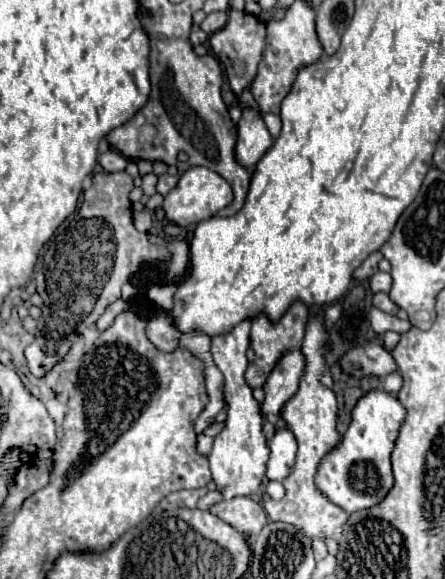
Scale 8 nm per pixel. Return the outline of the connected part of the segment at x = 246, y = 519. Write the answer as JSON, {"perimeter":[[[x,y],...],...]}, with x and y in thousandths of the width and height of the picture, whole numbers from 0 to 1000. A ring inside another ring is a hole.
{"perimeter":[[[528,858],[515,865],[497,865],[470,883],[555,927],[587,921],[587,914],[600,907],[600,886],[591,883],[591,872],[564,858]]]}

